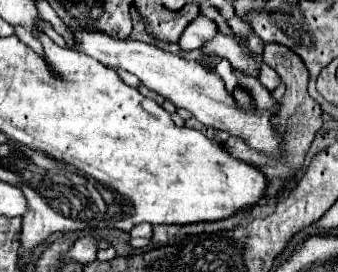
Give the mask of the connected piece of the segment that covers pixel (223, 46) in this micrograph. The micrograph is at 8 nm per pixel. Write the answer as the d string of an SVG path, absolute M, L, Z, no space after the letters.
M216 33L214 39L210 39L208 43L204 43L204 47L200 47L202 55L228 59L232 69L250 77L258 77L260 73L260 63L254 59L254 55L262 55L262 49L264 49L264 43L254 33L246 37L236 33L234 35Z

